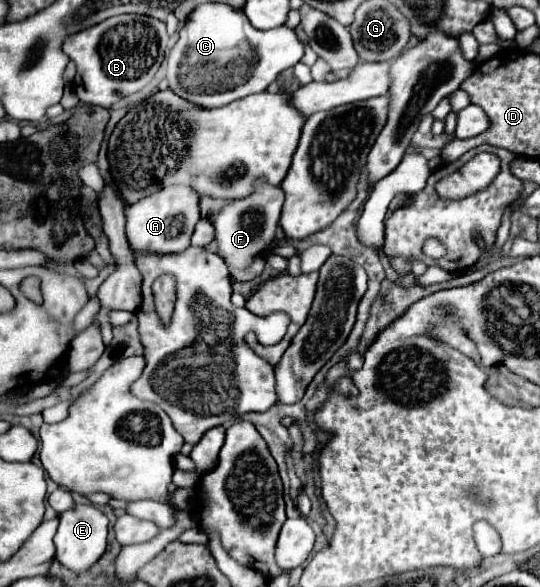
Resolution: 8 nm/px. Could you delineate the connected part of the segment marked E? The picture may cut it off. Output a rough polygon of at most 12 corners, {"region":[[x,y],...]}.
{"region":[[95,505],[59,515],[55,559],[87,571],[107,543],[107,517]]}

